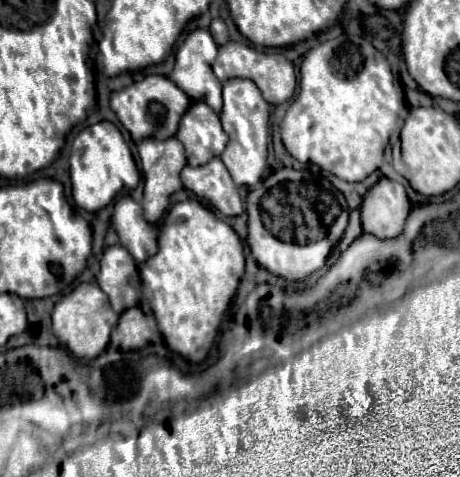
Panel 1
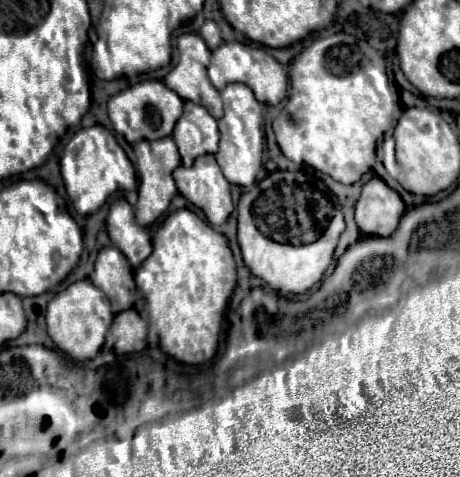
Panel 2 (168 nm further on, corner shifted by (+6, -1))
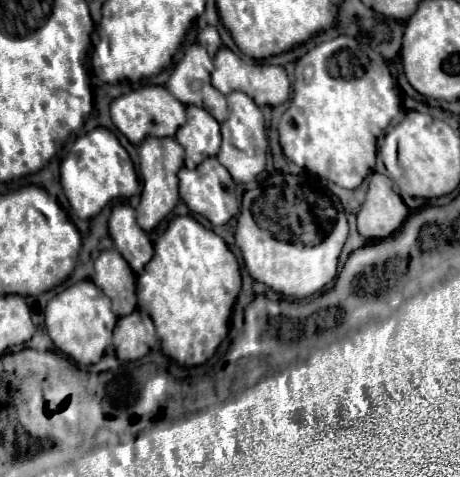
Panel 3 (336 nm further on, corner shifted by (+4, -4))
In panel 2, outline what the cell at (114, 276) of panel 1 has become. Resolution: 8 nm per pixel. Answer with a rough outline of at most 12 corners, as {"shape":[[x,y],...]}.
{"shape":[[117,247],[99,251],[91,283],[113,313],[137,299],[133,269]]}

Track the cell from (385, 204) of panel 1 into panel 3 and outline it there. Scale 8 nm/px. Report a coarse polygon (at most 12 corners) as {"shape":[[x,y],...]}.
{"shape":[[373,174],[357,230],[389,238],[407,218],[407,206],[385,174]]}

